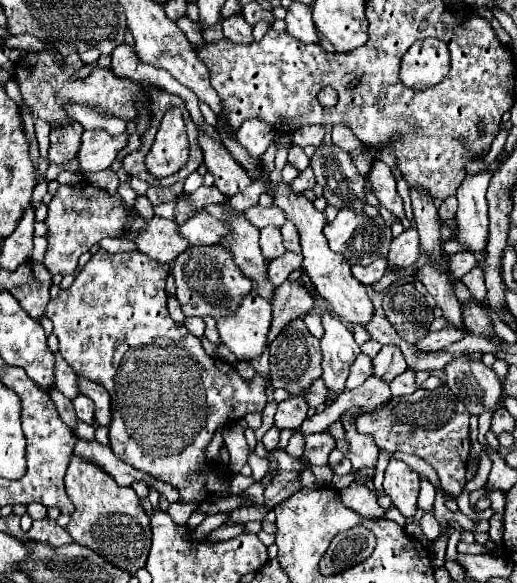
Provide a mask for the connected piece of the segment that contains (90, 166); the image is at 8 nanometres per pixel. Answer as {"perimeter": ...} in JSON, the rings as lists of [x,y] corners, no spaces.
{"perimeter":[[[84,130],[82,134],[82,144],[78,150],[78,162],[80,162],[80,172],[98,172],[110,168],[114,162],[116,154],[126,146],[128,134],[112,136],[106,130]]]}

